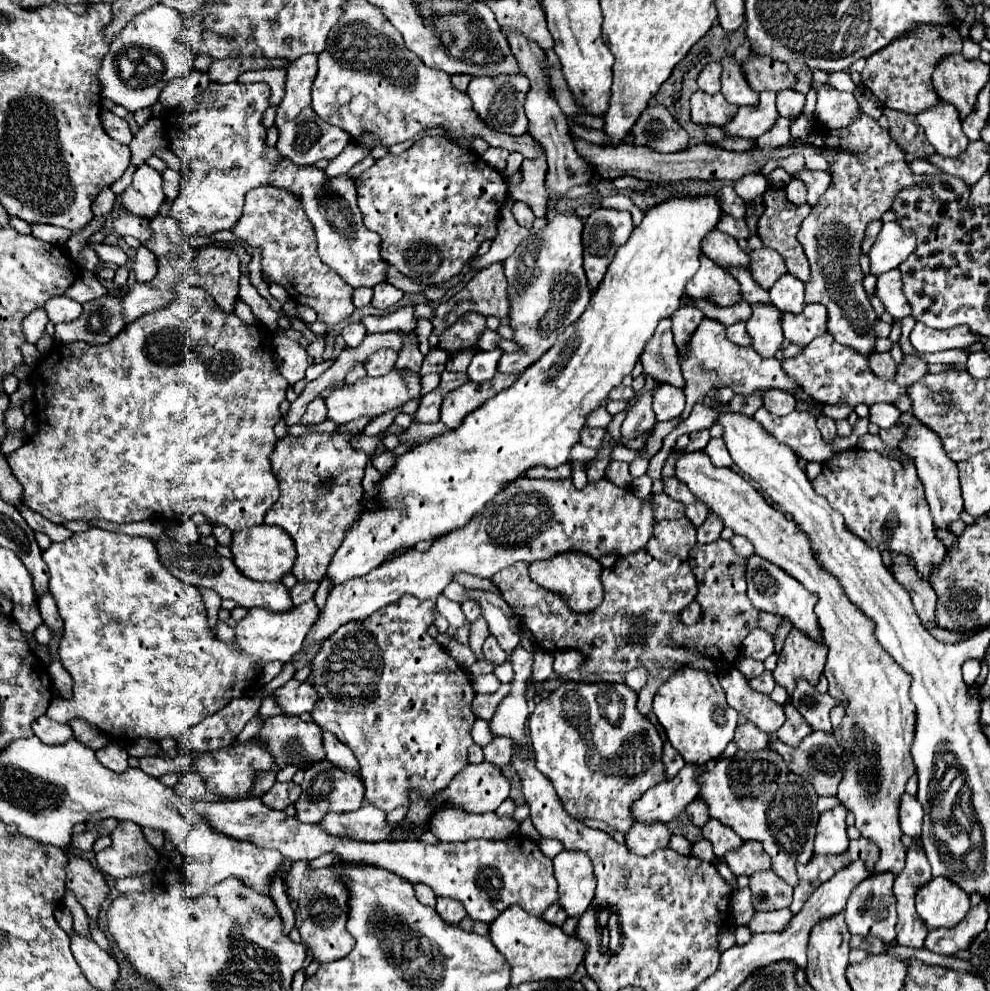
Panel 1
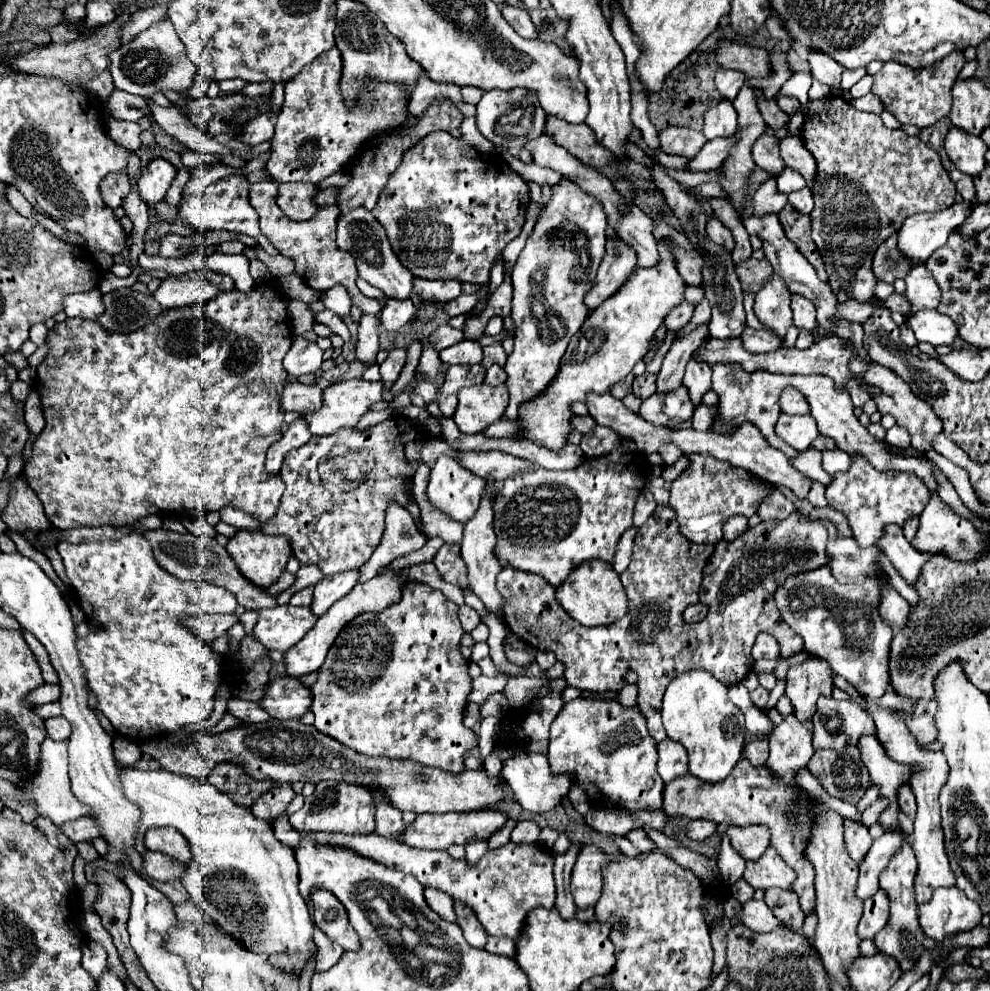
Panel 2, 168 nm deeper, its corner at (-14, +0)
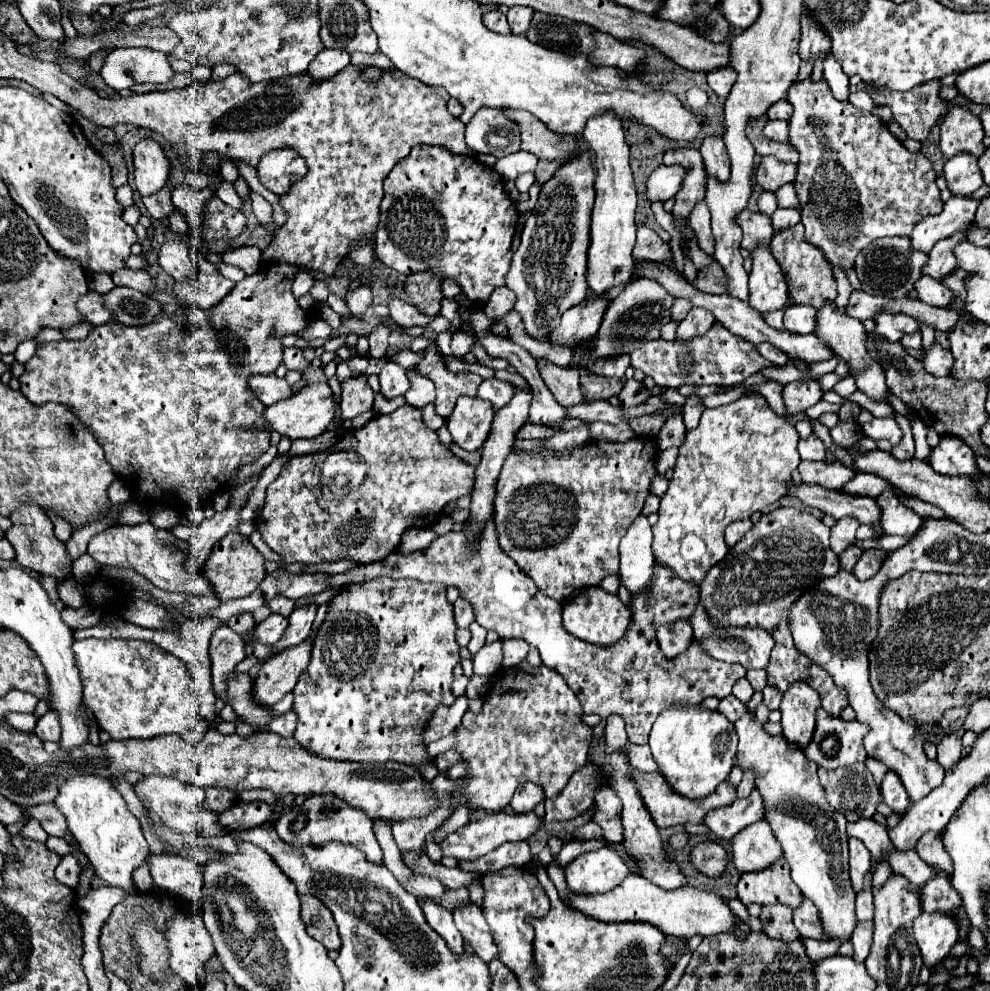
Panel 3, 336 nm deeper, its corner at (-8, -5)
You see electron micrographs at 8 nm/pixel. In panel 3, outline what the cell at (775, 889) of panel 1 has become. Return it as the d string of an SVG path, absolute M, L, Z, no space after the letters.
M772 905L772 907L762 907L760 921L764 925L764 933L772 939L778 941L796 941L800 939L800 933L796 931L792 923L792 909L784 905Z

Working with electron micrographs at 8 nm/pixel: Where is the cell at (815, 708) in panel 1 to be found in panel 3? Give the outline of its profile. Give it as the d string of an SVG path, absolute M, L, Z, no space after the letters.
M824 709L816 711L816 733L804 755L824 769L848 767L866 759L864 737L868 727L860 721L832 719Z

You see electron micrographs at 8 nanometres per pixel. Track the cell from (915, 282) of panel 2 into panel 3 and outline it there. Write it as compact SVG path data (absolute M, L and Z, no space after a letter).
M920 277L916 281L916 291L920 295L920 301L924 301L932 307L948 307L954 301L954 293L936 279Z

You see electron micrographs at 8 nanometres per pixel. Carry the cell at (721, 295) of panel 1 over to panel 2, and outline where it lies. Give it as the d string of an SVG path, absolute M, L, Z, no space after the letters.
M674 248L674 254L678 254L678 272L682 272L682 278L686 280L688 286L702 286L702 266L704 260L698 252L684 250L684 248Z

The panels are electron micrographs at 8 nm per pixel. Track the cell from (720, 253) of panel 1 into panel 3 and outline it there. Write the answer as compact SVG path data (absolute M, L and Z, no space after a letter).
M704 201L696 203L696 207L690 211L690 219L688 225L692 227L692 231L696 233L698 239L698 247L712 255L712 247L714 247L714 237L712 237L712 229L710 229L710 211L708 205Z

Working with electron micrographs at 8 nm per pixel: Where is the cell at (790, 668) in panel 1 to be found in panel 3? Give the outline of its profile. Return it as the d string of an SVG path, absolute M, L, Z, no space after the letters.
M794 683L782 699L782 735L788 743L804 749L814 735L816 709L820 707L818 693L806 683Z

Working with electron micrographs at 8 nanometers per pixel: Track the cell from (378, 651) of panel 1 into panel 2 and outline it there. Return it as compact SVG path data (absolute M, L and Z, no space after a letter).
M410 582L410 586L406 586L406 594L402 594L402 602L398 602L398 604L394 604L378 614L370 614L370 612L360 614L350 624L346 624L344 630L334 640L334 644L326 656L326 662L318 670L318 682L312 686L312 692L314 692L312 712L316 714L314 728L318 732L330 734L332 738L338 738L338 742L342 742L344 746L348 746L360 754L366 754L366 756L386 756L390 760L412 760L412 762L420 762L424 766L446 770L450 774L462 774L466 770L464 756L478 746L478 736L474 734L472 728L466 728L462 722L464 708L466 708L468 696L472 692L472 678L468 674L468 660L458 650L462 634L464 634L464 630L458 622L458 606L454 602L450 602L440 590L434 590L422 582Z

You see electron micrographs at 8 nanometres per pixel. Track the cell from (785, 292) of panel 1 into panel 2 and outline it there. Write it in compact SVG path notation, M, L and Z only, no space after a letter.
M792 294L792 312L796 328L812 330L816 326L816 306L802 294Z

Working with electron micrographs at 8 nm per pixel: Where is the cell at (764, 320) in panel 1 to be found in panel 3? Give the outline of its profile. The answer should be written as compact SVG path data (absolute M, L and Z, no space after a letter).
M758 243L752 251L748 305L760 313L784 309L788 305L784 275L778 263L772 259L770 249L762 243Z

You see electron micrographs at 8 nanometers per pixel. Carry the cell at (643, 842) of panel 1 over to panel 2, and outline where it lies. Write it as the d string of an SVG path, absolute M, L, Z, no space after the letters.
M638 828L638 830L630 830L630 834L626 836L640 852L652 852L654 848L656 848L656 844L648 838L648 834L642 830L642 828Z

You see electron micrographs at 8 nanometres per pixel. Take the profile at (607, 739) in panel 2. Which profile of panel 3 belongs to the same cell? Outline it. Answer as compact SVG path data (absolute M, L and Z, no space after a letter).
M604 741L598 743L598 747L592 751L592 761L598 765L598 767L614 767L614 777L608 779L608 785L618 793L618 797L622 799L622 825L624 825L624 841L622 841L622 847L626 849L624 853L630 855L636 865L638 865L638 873L642 877L646 877L648 881L652 881L654 885L658 887L664 887L664 891L674 891L674 889L680 889L680 887L686 887L688 881L686 881L686 875L682 873L682 869L676 865L676 861L664 851L662 847L662 837L658 833L658 827L652 823L652 817L648 815L648 811L644 809L642 805L642 799L640 795L636 795L636 787L632 783L632 779L628 777L632 767L626 759L624 753L616 753L616 755L604 755Z

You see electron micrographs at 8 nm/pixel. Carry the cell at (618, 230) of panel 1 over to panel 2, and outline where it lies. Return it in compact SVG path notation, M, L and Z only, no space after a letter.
M608 238L606 254L600 262L596 282L592 290L586 294L586 306L594 310L606 298L610 298L622 286L622 282L626 282L626 278L632 274L632 270L636 268L636 260L638 256L626 240Z

